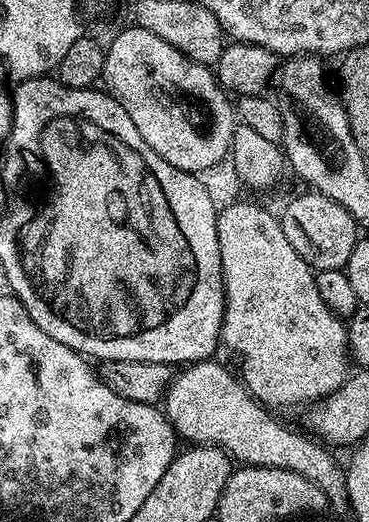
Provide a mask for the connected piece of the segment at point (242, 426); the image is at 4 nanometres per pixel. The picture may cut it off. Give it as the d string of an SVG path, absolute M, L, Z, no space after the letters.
M217 360L193 362L181 370L166 388L164 398L164 412L173 427L175 434L182 437L186 443L194 445L214 445L222 449L235 462L243 466L255 465L256 467L272 467L273 469L283 469L284 471L296 471L304 475L311 483L316 483L320 491L324 491L327 502L331 506L349 506L350 496L346 486L346 470L333 457L331 450L323 442L307 435L305 432L297 433L294 429L289 429L282 421L277 421L275 414L267 409L265 405L258 404L250 396L245 385L237 376L234 377L222 365L217 365Z

